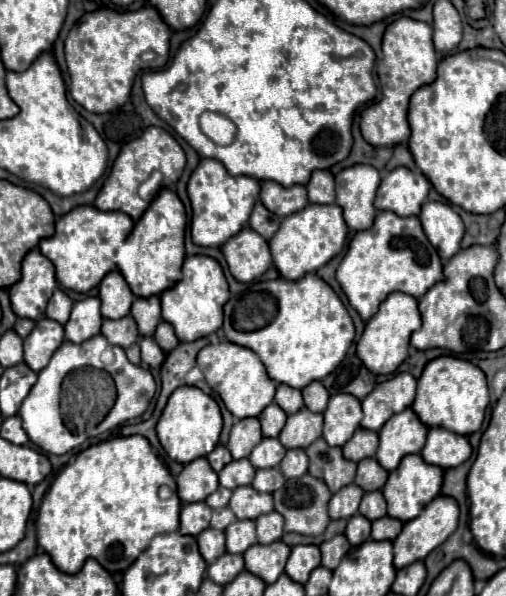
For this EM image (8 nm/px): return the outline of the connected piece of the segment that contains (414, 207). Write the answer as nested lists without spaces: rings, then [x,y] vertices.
[[[396,167],[384,175],[374,205],[380,211],[394,211],[400,217],[418,215],[428,191],[430,181],[422,175],[422,171]]]

